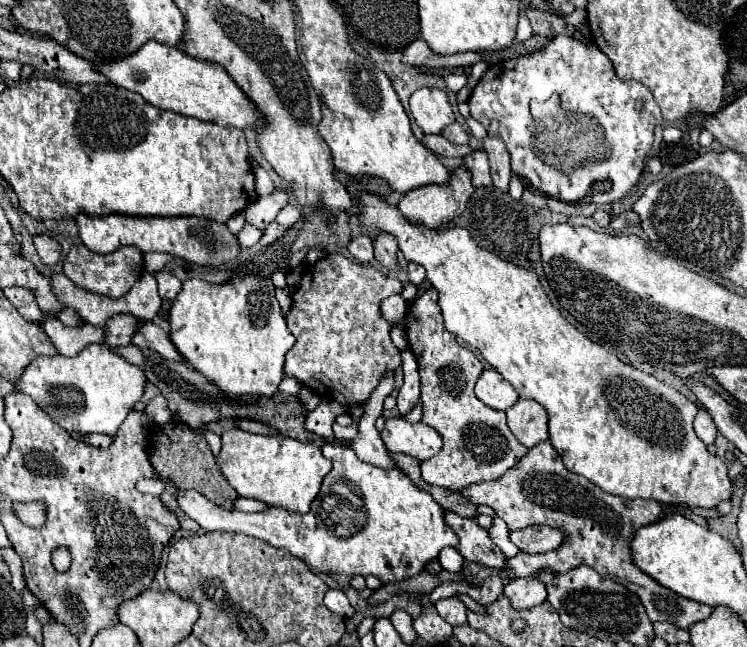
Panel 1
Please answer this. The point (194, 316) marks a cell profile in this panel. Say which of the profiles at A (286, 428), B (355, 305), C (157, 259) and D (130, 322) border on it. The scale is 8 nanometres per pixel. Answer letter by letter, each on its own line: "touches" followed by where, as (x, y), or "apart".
A: touches (228, 391)
B: touches (293, 344)
C: apart
D: apart

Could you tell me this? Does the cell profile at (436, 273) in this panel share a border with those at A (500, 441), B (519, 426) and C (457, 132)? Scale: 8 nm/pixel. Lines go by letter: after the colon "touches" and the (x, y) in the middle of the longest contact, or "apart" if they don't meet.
A: touches (441, 313)
B: touches (544, 408)
C: apart

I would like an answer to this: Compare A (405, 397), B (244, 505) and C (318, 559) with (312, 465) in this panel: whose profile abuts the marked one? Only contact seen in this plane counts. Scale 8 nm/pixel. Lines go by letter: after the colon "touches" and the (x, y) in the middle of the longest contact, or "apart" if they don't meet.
A: apart
B: touches (256, 499)
C: touches (317, 492)

